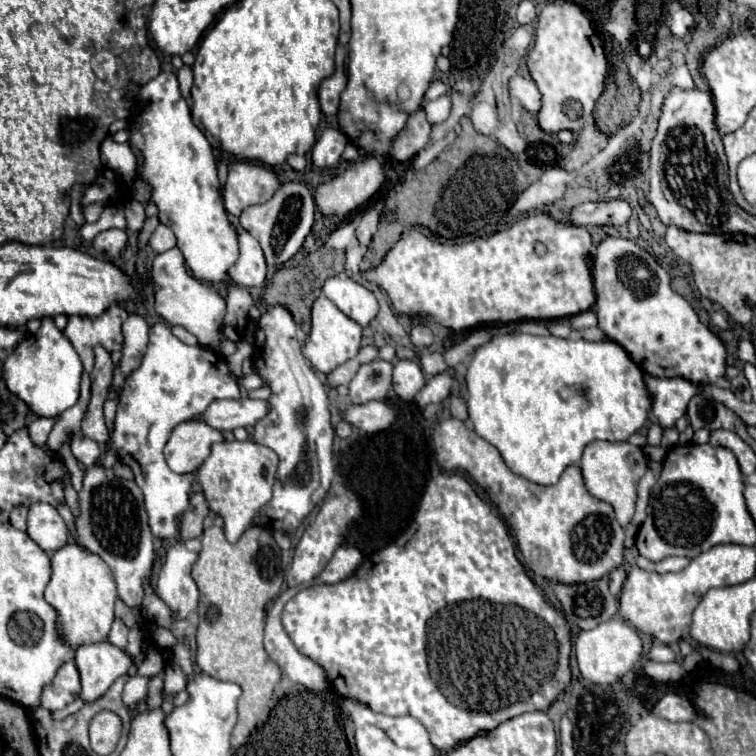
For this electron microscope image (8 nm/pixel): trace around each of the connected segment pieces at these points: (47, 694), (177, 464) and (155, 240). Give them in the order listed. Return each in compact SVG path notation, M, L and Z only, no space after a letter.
M66 662L58 668L54 680L44 686L40 706L46 710L60 710L80 694L80 678L74 662Z
M188 420L172 432L164 448L164 456L174 472L196 472L208 458L212 444L224 440L222 430L208 426L204 420Z
M158 224L156 230L152 232L148 244L152 246L154 252L164 252L164 250L170 250L172 246L176 246L176 236L174 236L174 232L168 226Z

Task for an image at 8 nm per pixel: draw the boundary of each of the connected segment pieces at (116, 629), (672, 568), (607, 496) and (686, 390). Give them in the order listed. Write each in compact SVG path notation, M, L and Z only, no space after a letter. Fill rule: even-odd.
M118 618L114 620L110 636L108 636L108 642L126 652L126 646L128 646L128 626L122 620L118 620Z
M670 556L670 558L664 558L660 562L656 562L656 572L664 574L664 572L676 572L676 570L682 570L684 566L688 566L688 558L680 558L680 556Z
M590 442L584 448L580 468L582 468L586 490L596 500L610 504L614 508L618 524L626 528L634 516L638 480L644 476L646 468L648 468L648 460L646 460L644 452L638 446L632 446L628 442Z
M648 374L646 382L652 394L652 414L664 430L674 428L676 420L686 414L686 406L696 394L696 386L684 378L654 378Z

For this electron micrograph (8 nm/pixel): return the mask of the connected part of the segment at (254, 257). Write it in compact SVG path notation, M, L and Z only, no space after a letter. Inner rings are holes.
M246 230L238 232L238 244L240 244L240 258L230 270L232 282L246 286L246 288L264 286L266 262L264 262L264 254L260 250L260 244Z

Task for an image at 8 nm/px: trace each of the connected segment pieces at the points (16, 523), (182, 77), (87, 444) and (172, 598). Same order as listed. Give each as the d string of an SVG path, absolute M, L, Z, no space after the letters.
M18 506L18 508L12 510L12 514L10 514L10 524L12 524L16 530L24 532L24 530L26 530L26 516L28 516L28 508Z
M182 66L178 70L178 84L180 84L180 92L182 98L190 98L190 88L192 88L192 70L188 66Z
M86 436L72 438L70 446L72 446L72 454L76 456L76 460L80 464L84 464L86 468L92 468L94 464L98 464L98 460L102 456L102 450L100 450L98 442L94 442L94 440L86 438Z
M178 540L170 546L166 562L158 574L156 594L168 604L170 610L178 612L180 618L186 618L188 612L198 606L198 588L190 576L196 560L198 552L188 550L184 540Z

